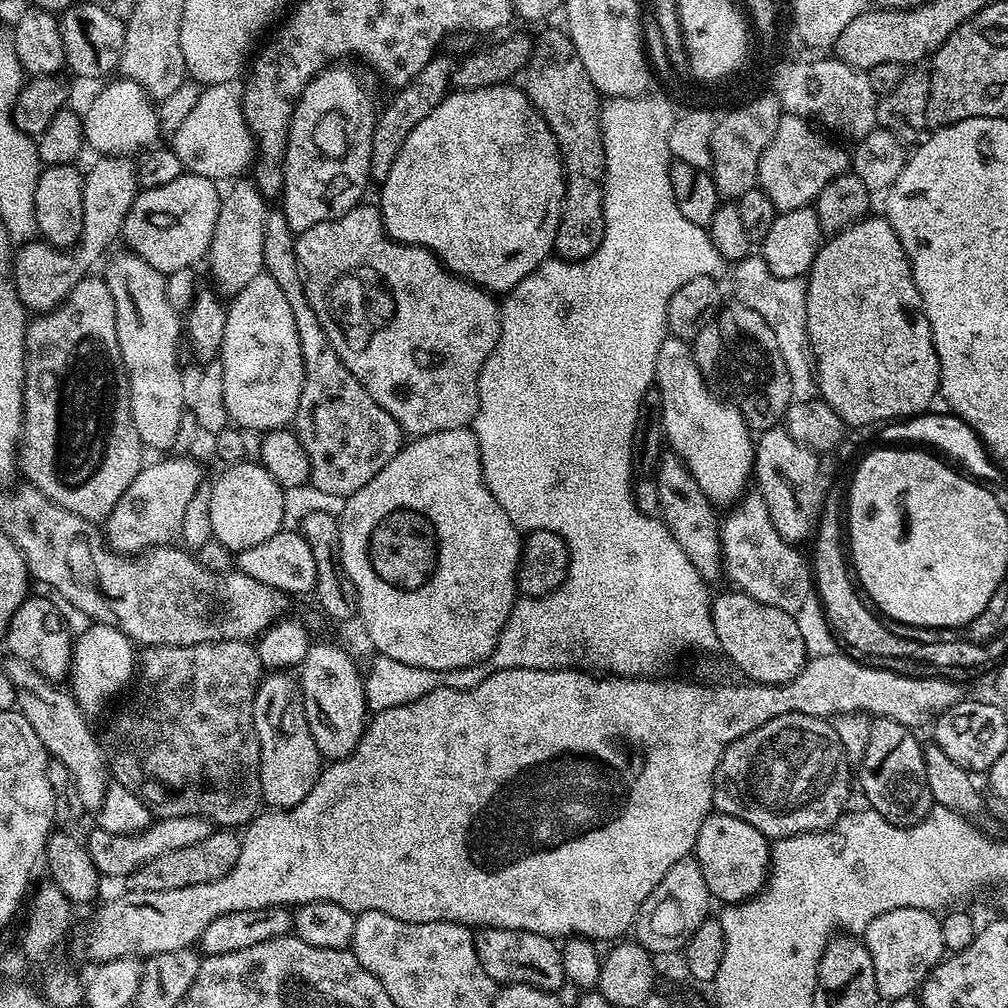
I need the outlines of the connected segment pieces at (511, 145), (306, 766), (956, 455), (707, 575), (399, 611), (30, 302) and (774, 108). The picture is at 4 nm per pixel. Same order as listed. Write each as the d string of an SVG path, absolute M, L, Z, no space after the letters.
M506 83L469 92L449 91L442 103L434 106L434 110L430 110L430 114L426 114L426 118L422 118L422 122L418 122L414 130L410 130L410 138L402 142L402 150L398 150L394 166L390 166L390 174L386 174L386 178L379 185L380 217L384 219L384 228L391 240L430 249L447 271L493 294L507 294L514 286L518 286L518 282L522 282L522 278L526 278L526 274L533 272L543 260L553 255L560 225L560 211L564 209L564 166L560 158L560 148L556 145L550 126L539 110L532 107L527 94L519 87L512 87L511 83Z
M284 672L265 675L254 698L254 726L260 739L260 794L269 809L293 808L310 794L322 771L322 757L306 722L300 681Z
M932 410L927 413L920 413L917 416L905 417L898 421L891 421L881 427L882 436L885 443L888 444L919 444L930 447L951 461L954 461L959 467L962 467L973 479L982 482L992 482L1000 476L999 468L991 457L983 441L963 419L952 412L942 414Z
M668 450L661 455L654 471L657 484L658 502L660 503L659 519L674 534L674 542L682 546L682 554L690 558L690 566L698 570L698 574L705 582L721 579L722 557L720 554L720 528L718 516L715 516L714 505L702 494L702 486L694 482L690 470L679 460L676 453Z
M471 427L458 430L442 430L438 434L415 437L411 442L405 443L400 453L362 490L358 490L353 496L343 501L344 513L339 513L340 521L340 553L342 554L342 566L354 582L358 594L358 620L364 623L364 632L368 635L370 643L376 647L375 651L386 658L394 658L394 662L406 662L406 666L418 666L426 670L438 670L449 672L459 668L475 668L483 665L496 648L498 638L506 626L508 616L518 599L516 587L516 572L520 568L520 550L522 547L522 532L510 518L506 518L506 510L498 506L494 494L484 481L482 474L482 462L480 461L480 447L478 438Z
M101 155L83 173L84 193L82 210L84 225L80 241L71 248L56 248L53 244L37 238L29 244L21 244L12 257L12 281L18 298L25 309L32 314L51 312L67 298L70 290L78 286L82 277L89 275L107 250L108 244L121 239L126 214L134 202L138 185L136 182L136 164L127 155Z
M761 94L747 104L725 111L716 120L710 138L710 150L712 151L710 171L716 193L725 201L735 201L737 196L746 194L746 190L757 187L758 162L770 138L774 138L774 130L778 128L781 115L782 107L779 99L775 96Z

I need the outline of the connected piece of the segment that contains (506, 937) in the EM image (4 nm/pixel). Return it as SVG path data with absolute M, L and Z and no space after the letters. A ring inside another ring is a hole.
M481 928L475 933L475 938L478 962L482 962L482 970L490 974L497 986L525 984L555 993L561 991L560 987L565 987L561 945L553 937L530 934L526 930Z

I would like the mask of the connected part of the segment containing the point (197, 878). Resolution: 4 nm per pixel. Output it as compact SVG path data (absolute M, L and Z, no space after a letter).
M214 830L210 838L197 842L195 846L186 846L182 850L164 852L158 858L146 862L132 873L131 887L138 892L157 892L158 890L178 890L182 886L213 884L222 878L238 862L240 836L232 830Z

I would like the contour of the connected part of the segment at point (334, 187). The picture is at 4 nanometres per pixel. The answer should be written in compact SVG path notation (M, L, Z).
M337 62L323 68L302 90L300 101L288 127L288 144L284 147L284 190L282 211L290 230L302 233L318 222L330 222L365 199L364 191L370 185L370 142L374 134L378 104L372 101L372 92L352 68L343 68Z

